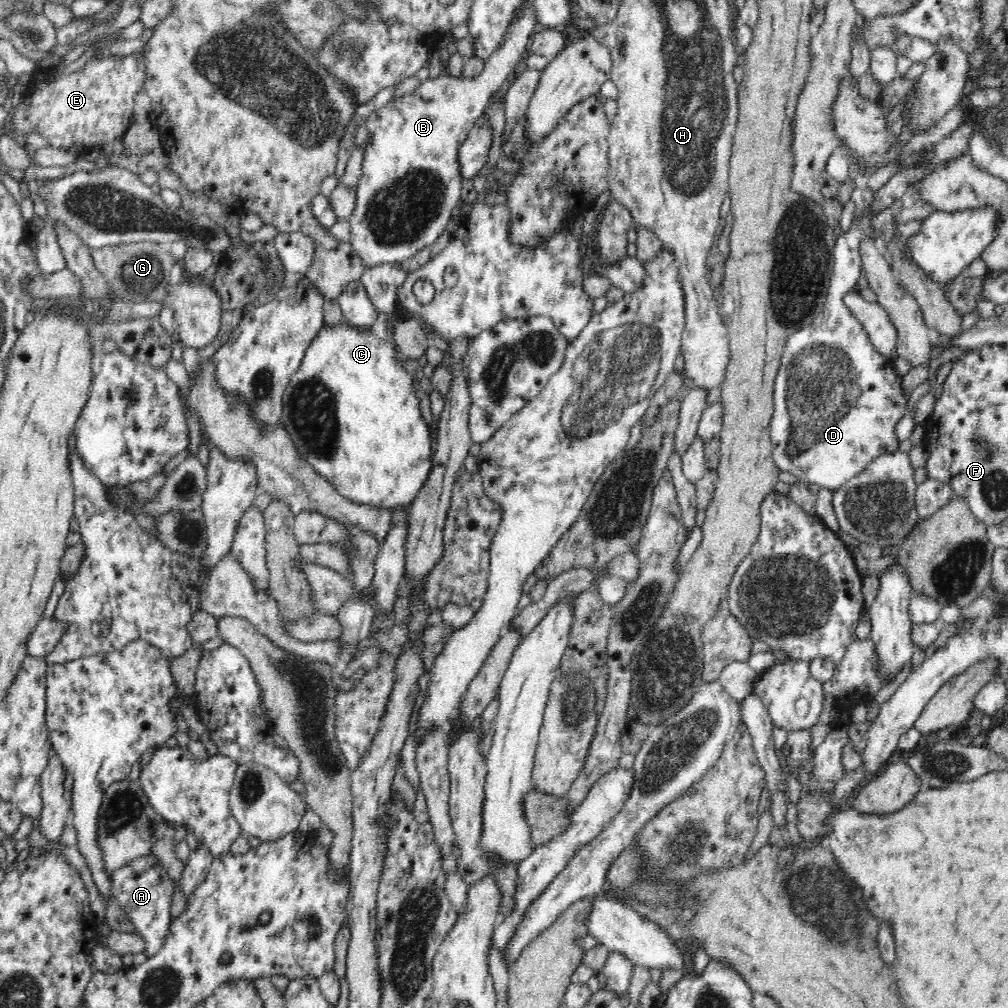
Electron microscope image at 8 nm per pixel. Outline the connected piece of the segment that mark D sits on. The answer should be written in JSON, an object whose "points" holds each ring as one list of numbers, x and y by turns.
{"points":[[960,123,951,134,942,138,929,150,927,157,921,165,908,165,895,173,889,181,873,192,872,206,868,212,862,212,855,216,847,233,842,232,835,240,834,261,829,290,824,309,820,315,812,320,809,326,793,333,786,342,784,354,780,358,780,368,776,375,773,391,774,413,770,420,769,435,772,441,772,458,780,471,794,474,800,481,818,484,821,488,834,490,846,484,853,476,856,476,864,467,880,455,890,454,899,450,898,437,896,437,896,424,905,416,909,396,906,396,900,382,902,376,896,374,891,366,891,360,882,356,868,339,866,330,856,319,856,316,844,305,844,296,848,292,855,291,858,280,863,273,861,266,860,245,862,237,870,232,871,220,876,213,891,207,894,200,906,192,911,191,910,184,920,182,924,176,928,176,934,168,948,164,962,154,969,152,968,142,974,134,974,125]]}

